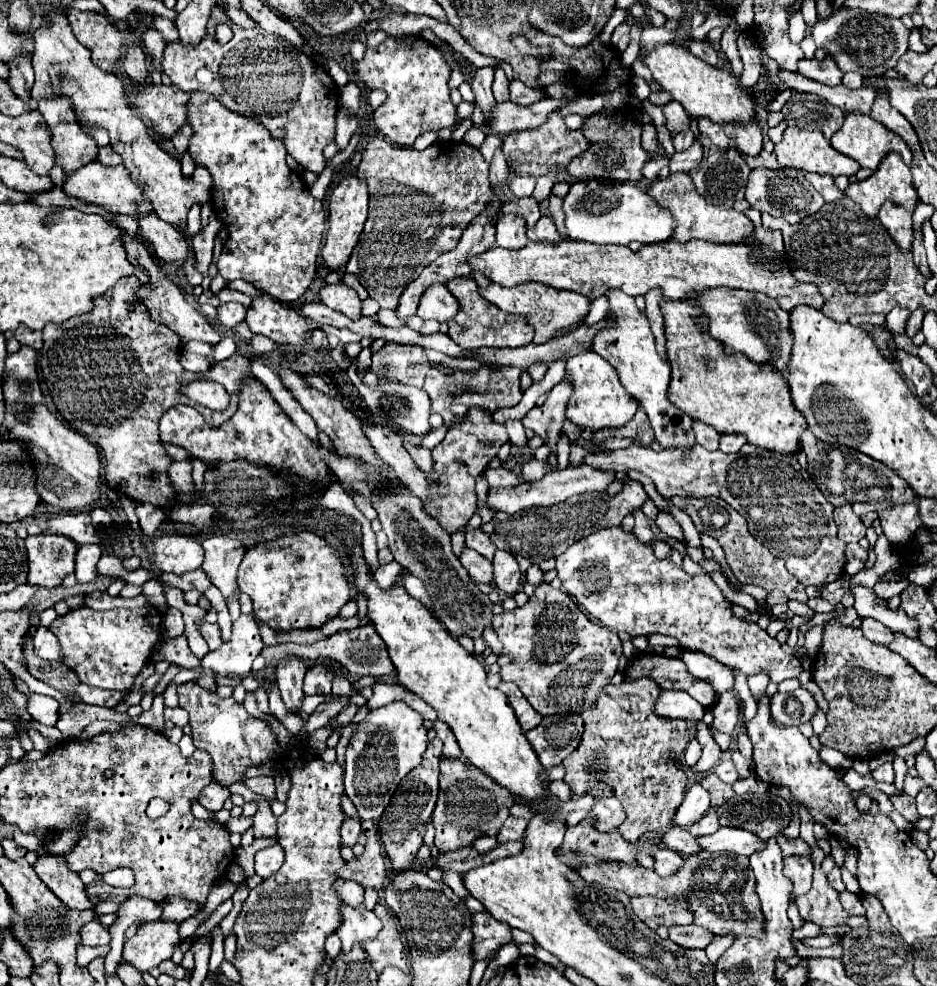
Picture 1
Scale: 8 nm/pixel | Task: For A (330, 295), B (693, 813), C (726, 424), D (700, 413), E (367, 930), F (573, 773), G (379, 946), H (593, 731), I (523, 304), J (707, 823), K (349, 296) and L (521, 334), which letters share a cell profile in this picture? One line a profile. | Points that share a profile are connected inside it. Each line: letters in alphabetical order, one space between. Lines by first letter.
A K
B
C D
E
F H
G
I
J
L

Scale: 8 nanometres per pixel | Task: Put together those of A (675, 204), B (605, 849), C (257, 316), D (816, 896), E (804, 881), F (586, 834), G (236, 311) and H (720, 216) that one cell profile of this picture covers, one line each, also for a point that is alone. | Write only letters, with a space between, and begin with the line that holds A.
A H
B F
C
D
E
G

